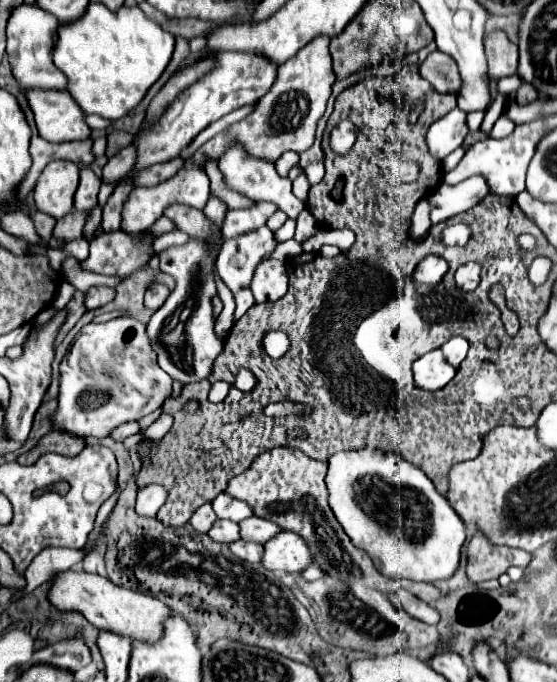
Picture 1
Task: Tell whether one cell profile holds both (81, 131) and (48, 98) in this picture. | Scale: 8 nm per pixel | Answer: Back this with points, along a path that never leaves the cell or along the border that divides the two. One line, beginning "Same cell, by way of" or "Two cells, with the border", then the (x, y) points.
Same cell, by way of (70, 108)

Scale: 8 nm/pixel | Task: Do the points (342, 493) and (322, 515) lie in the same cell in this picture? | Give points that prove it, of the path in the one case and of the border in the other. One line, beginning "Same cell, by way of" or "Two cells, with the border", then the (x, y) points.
Two cells, with the border (327, 462), (328, 471), (325, 477), (325, 485), (328, 491), (328, 504), (352, 542)

